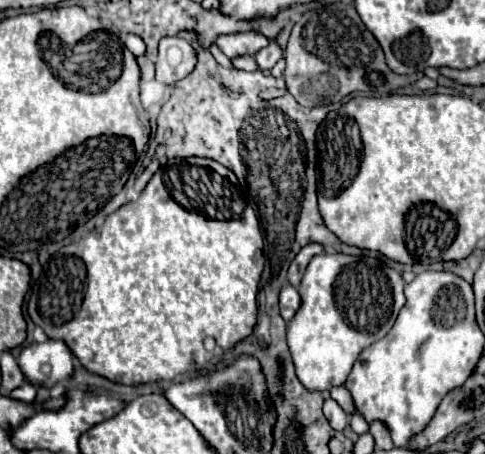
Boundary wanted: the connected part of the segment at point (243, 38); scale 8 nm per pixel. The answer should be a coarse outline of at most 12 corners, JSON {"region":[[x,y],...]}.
{"region":[[261,32],[221,34],[215,44],[227,58],[267,46]]}

